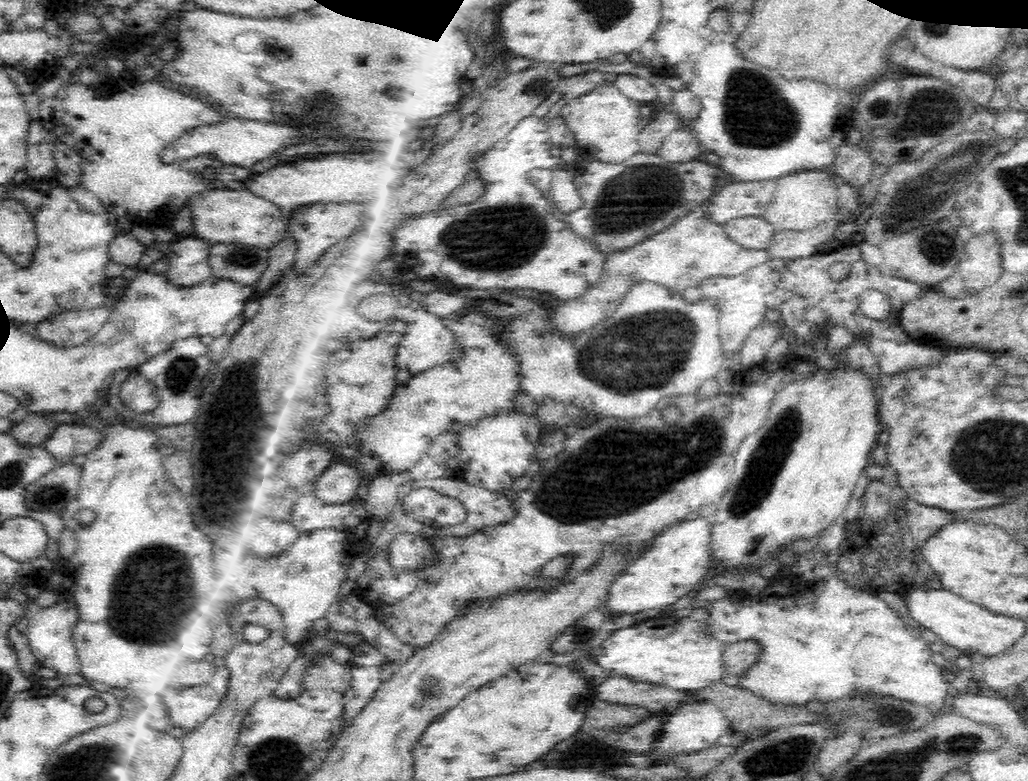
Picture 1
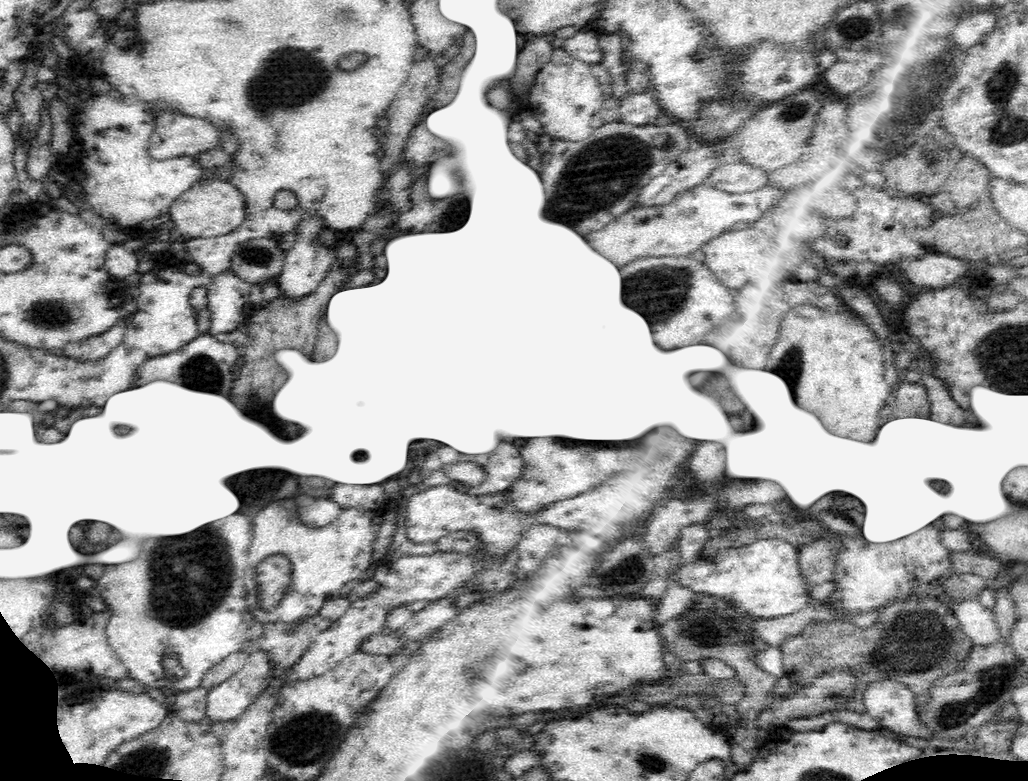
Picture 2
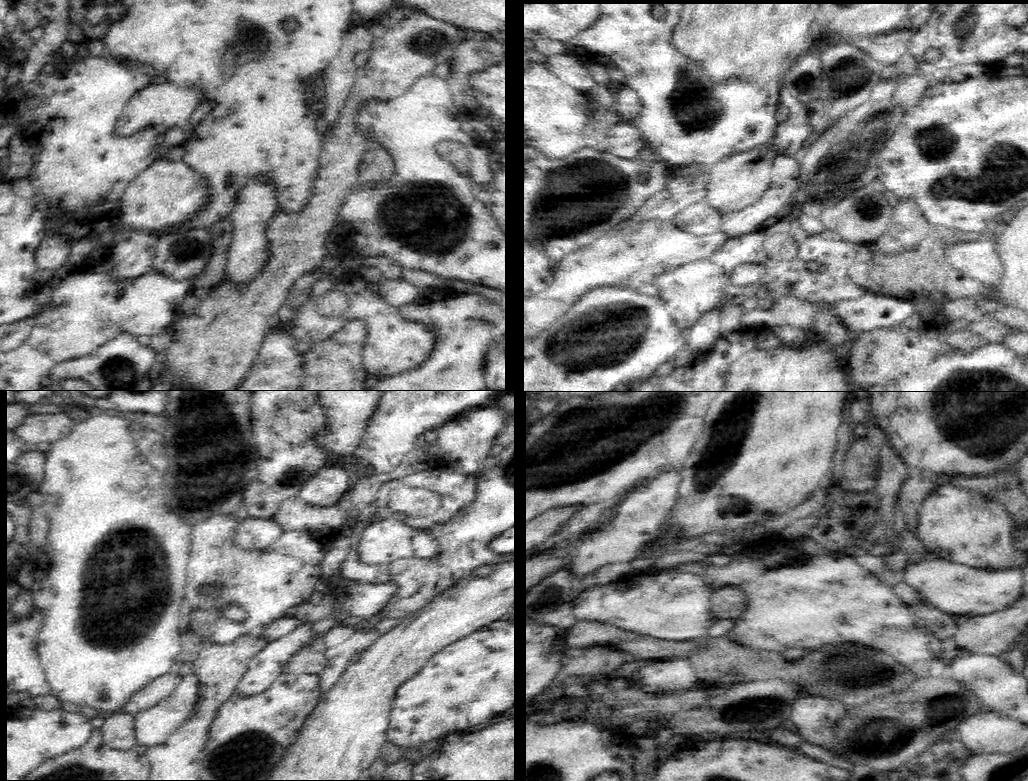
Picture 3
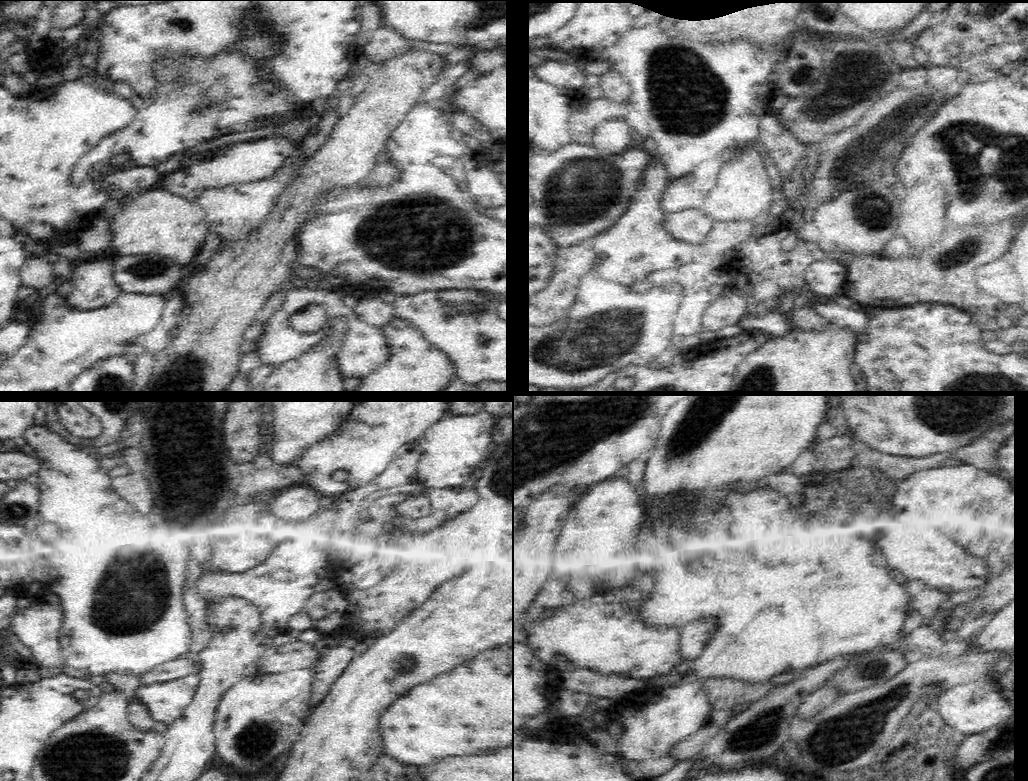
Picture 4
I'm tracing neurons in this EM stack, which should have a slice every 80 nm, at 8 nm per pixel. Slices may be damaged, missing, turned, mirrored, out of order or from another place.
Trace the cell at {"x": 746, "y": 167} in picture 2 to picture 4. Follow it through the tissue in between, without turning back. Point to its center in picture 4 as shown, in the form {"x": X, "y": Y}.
{"x": 690, "y": 226}

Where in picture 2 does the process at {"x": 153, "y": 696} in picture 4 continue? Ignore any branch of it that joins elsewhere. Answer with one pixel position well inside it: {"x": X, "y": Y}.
{"x": 226, "y": 702}

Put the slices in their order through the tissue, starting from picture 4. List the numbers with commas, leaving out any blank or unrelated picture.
4, 1, 3, 2

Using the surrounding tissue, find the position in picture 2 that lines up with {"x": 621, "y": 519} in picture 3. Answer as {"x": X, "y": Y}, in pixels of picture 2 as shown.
{"x": 693, "y": 477}

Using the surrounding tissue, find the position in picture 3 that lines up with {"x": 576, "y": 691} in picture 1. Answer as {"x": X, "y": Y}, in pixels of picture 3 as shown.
{"x": 546, "y": 644}

